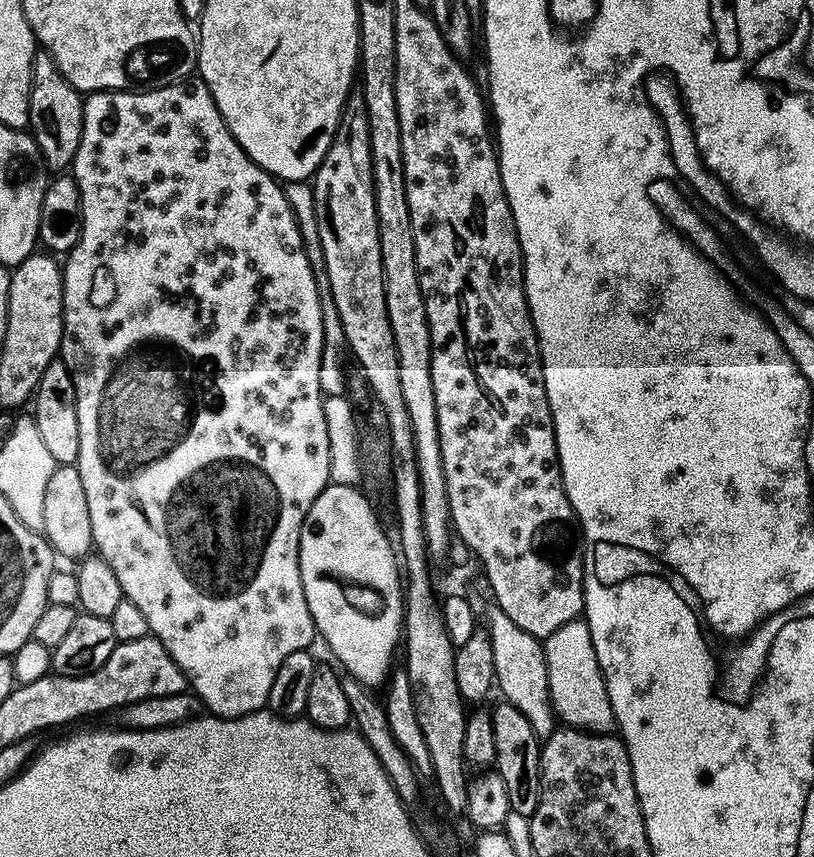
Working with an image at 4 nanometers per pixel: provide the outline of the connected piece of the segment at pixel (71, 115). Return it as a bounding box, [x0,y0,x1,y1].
[28,50,84,169]

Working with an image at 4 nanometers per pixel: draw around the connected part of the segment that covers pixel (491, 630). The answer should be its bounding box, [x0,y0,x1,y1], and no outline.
[486,602,556,740]

